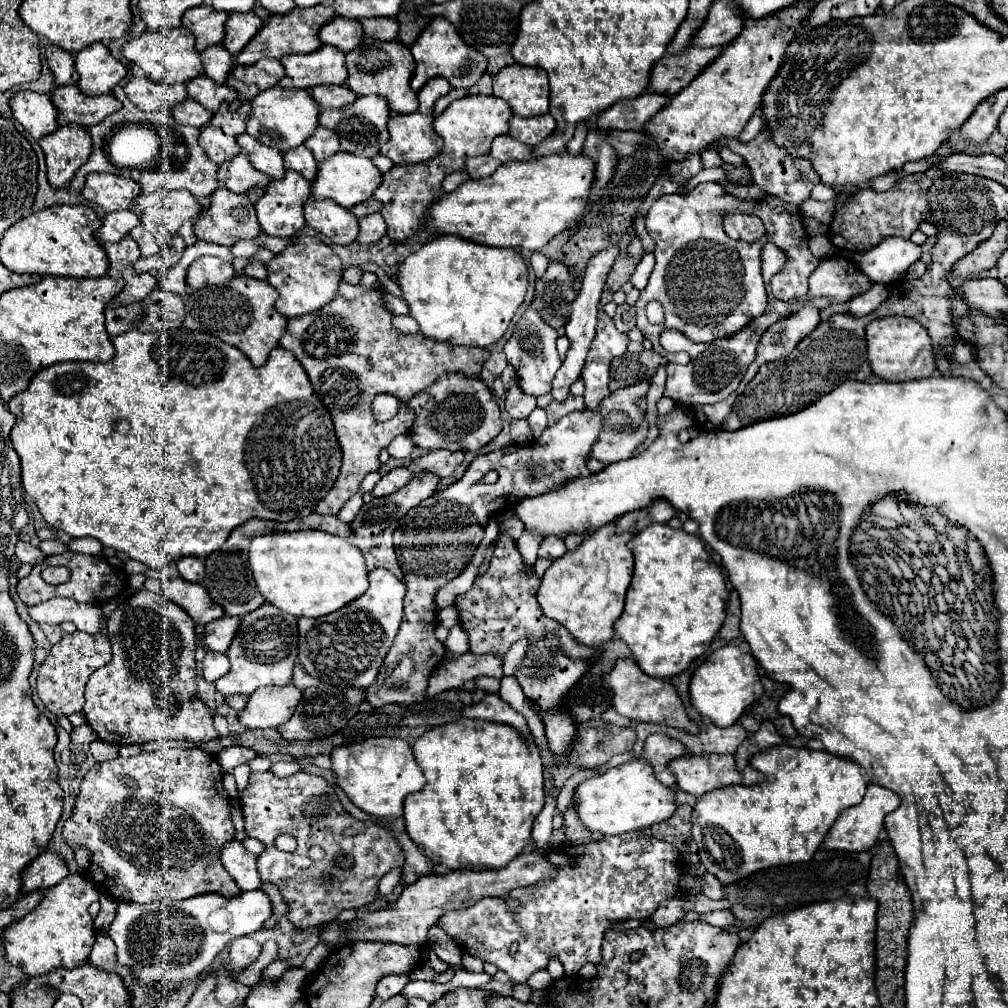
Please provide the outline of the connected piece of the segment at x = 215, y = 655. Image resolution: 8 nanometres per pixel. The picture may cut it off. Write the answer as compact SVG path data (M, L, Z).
M206 650L202 664L204 664L202 674L204 674L204 680L208 680L208 682L216 682L218 678L228 674L228 670L230 670L228 656L220 654L220 652L212 652L212 650Z

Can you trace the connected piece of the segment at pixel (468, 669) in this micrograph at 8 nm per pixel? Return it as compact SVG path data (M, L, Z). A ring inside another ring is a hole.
M472 652L462 654L458 660L448 662L444 660L438 670L438 676L430 676L428 680L428 692L426 698L436 696L438 692L450 690L450 688L462 688L462 684L466 680L472 680L476 676L494 676L494 678L502 678L502 658L498 656L474 656Z

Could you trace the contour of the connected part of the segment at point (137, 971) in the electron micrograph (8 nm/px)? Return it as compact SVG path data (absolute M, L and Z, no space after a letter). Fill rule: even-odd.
M261 889L242 892L232 900L224 900L216 894L194 896L192 900L182 900L172 906L162 906L160 902L120 902L108 936L118 948L120 964L130 966L142 986L156 988L162 980L182 984L184 980L200 978L230 940L260 930L270 916L272 904Z

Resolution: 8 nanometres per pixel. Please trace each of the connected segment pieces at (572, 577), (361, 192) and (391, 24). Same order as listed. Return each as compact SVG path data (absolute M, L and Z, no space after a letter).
M612 522L594 534L586 534L574 552L566 552L560 560L552 562L538 588L538 602L544 614L566 626L578 644L594 650L602 650L614 638L614 622L622 614L634 570L634 556L626 548L632 534L614 534L614 530L616 524Z
M338 152L336 156L318 164L318 176L312 184L312 196L314 198L332 198L340 206L352 208L368 200L380 184L382 184L382 172L372 164L370 158Z
M368 18L368 20L360 20L360 22L364 26L366 36L370 36L374 40L382 40L382 42L394 40L400 30L398 20L394 22L394 18Z

